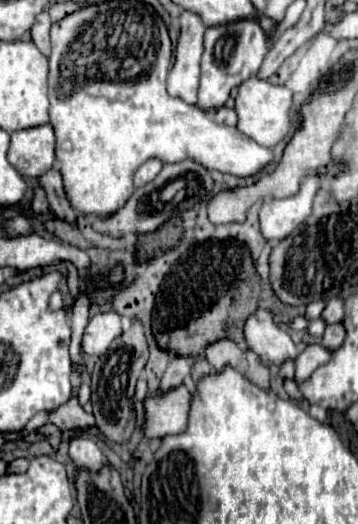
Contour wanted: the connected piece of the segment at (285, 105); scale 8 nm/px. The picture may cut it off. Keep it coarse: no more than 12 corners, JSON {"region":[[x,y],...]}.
{"region":[[249,77],[237,129],[273,147],[293,129],[293,93]]}

